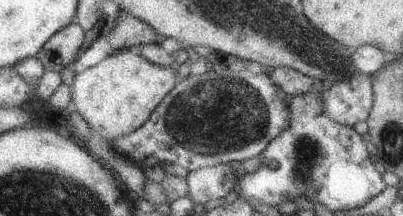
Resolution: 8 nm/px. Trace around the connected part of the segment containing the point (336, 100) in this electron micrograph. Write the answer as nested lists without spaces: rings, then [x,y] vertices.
[[[357,73],[348,80],[333,82],[329,89],[318,90],[322,100],[322,113],[331,122],[352,127],[366,121],[372,107],[372,79]]]

